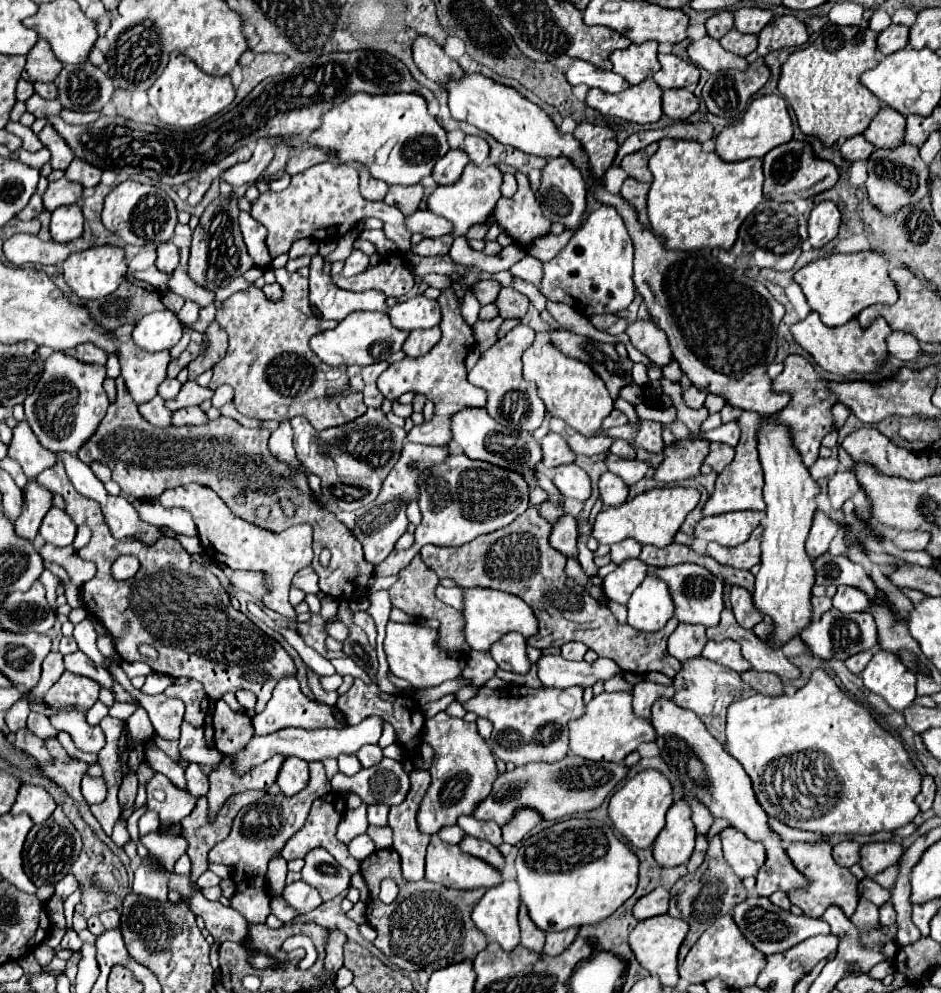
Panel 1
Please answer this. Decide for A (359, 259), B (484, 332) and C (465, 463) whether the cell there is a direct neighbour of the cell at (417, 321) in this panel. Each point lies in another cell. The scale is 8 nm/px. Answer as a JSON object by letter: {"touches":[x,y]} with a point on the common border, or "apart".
{"A":"apart","B":"apart","C":"apart"}

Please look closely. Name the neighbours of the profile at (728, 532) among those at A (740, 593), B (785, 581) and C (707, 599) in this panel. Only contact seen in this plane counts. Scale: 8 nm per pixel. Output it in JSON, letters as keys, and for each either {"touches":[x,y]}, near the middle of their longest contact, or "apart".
{"A":"apart","B":{"touches":[763,517]},"C":"apart"}

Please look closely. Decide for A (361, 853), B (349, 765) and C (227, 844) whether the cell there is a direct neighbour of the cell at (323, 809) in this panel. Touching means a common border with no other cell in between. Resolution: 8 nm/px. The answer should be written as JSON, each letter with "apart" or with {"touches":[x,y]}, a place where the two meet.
{"A":{"touches":[351,854]},"B":"apart","C":{"touches":[305,819]}}

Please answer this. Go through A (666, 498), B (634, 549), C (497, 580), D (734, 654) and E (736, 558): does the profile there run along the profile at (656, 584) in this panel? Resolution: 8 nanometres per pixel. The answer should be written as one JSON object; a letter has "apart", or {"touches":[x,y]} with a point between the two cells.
{"A":"apart","B":"apart","C":{"touches":[648,631]},"D":"apart","E":"apart"}

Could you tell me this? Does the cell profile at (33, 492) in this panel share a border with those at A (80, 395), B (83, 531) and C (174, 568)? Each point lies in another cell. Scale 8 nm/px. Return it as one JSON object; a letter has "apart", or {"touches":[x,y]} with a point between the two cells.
{"A":"apart","B":"apart","C":{"touches":[42,486]}}

